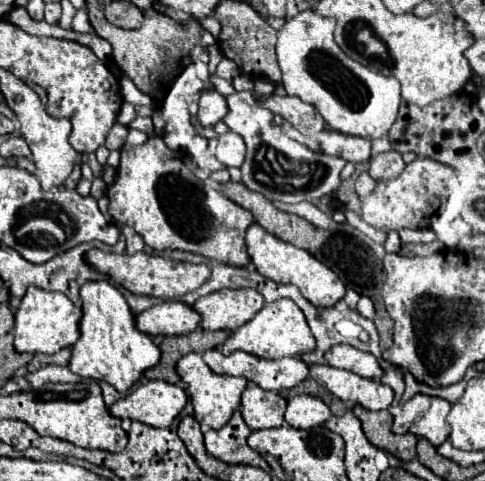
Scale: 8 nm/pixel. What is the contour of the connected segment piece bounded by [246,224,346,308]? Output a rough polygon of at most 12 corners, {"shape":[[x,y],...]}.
{"shape":[[260,224],[246,248],[262,276],[296,284],[314,306],[334,306],[344,282],[310,252]]}

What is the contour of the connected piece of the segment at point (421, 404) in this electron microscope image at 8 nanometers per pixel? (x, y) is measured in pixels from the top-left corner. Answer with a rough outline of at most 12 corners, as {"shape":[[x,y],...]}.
{"shape":[[416,394],[394,418],[412,432],[440,446],[450,436],[444,398]]}

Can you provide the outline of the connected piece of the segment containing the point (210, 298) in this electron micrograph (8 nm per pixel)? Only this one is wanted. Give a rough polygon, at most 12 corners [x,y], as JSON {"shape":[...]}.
{"shape":[[254,288],[202,296],[194,310],[204,330],[236,330],[264,298]]}

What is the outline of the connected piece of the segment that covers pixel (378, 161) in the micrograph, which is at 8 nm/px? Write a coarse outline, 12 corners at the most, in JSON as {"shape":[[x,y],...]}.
{"shape":[[396,150],[370,158],[374,180],[396,178],[404,170],[402,154]]}

